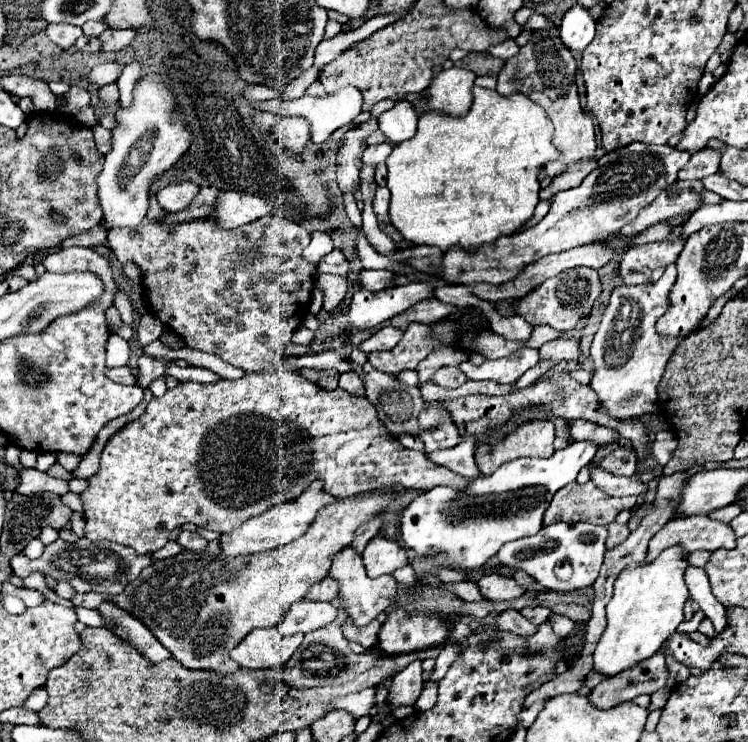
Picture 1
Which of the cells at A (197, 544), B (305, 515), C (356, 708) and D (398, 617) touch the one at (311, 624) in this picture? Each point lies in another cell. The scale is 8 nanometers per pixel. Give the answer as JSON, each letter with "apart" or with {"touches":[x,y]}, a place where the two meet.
{"A":"apart","B":"apart","C":"apart","D":"apart"}

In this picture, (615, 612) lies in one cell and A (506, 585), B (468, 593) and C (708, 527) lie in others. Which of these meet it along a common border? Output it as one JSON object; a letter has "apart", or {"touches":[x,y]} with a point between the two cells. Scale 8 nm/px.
{"A":"apart","B":"apart","C":{"touches":[666,549]}}

